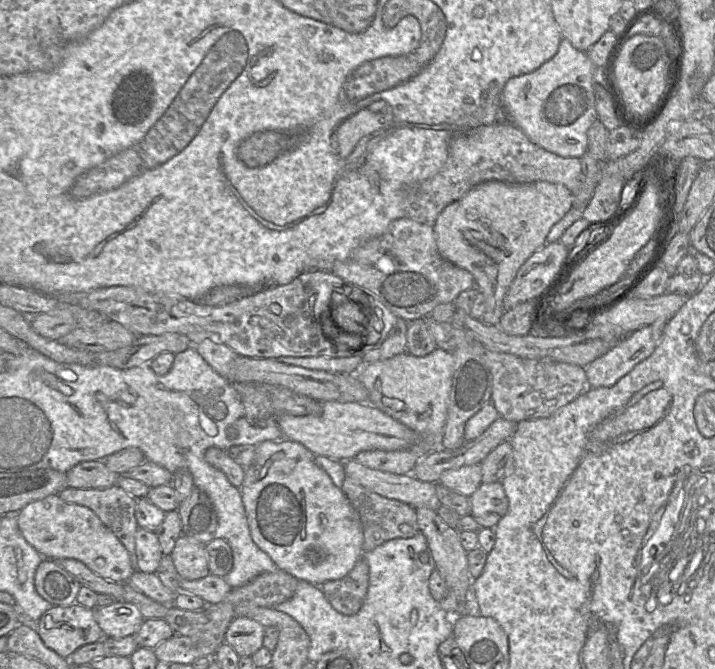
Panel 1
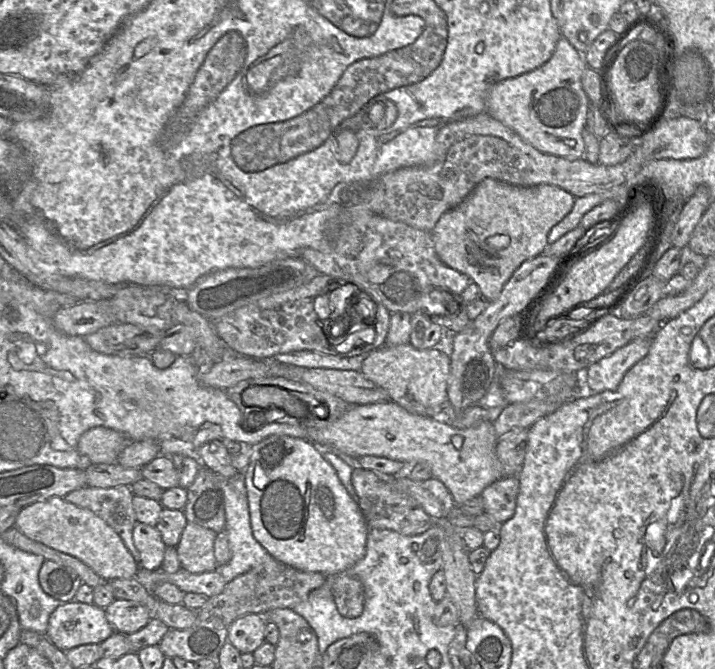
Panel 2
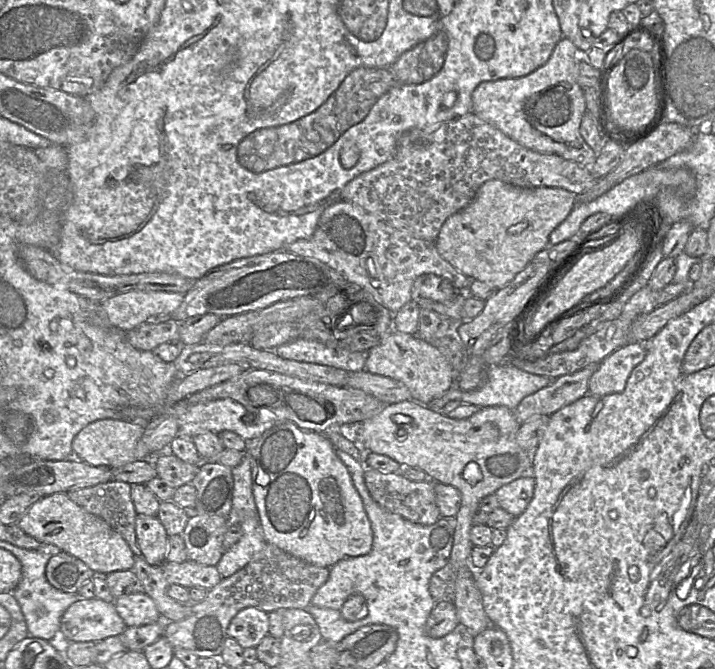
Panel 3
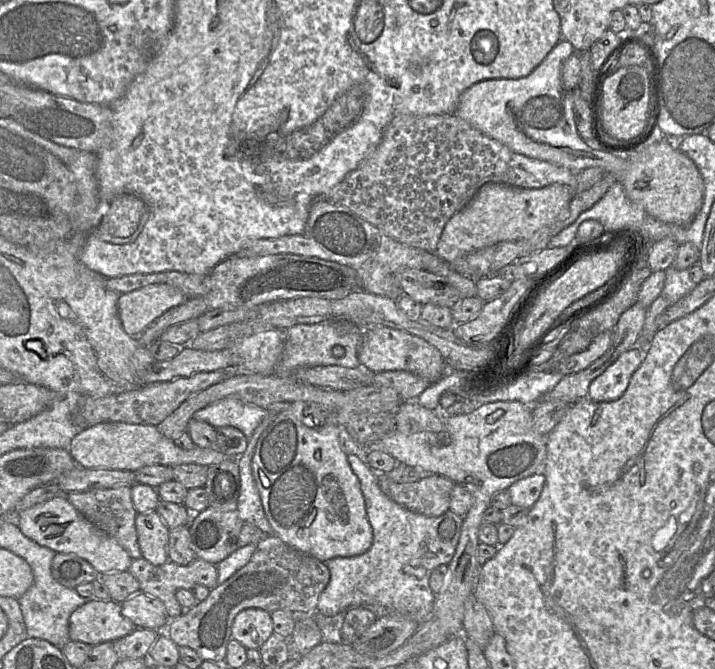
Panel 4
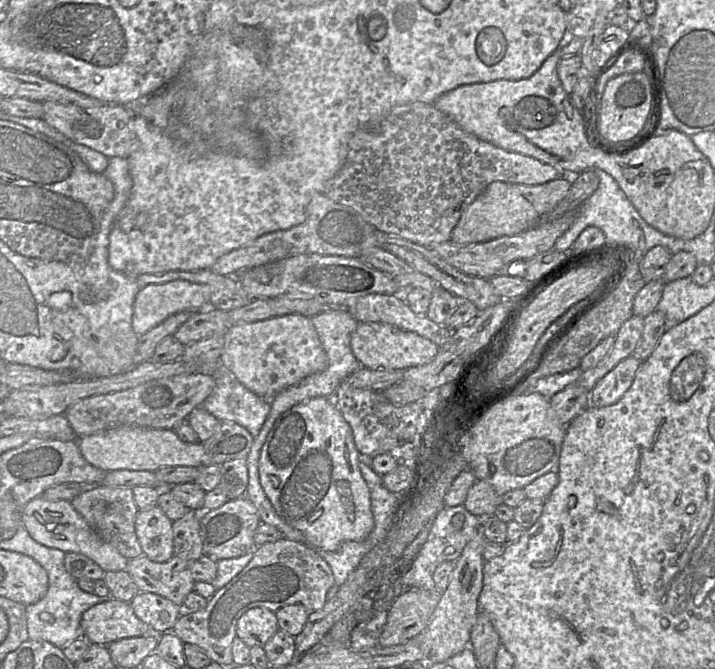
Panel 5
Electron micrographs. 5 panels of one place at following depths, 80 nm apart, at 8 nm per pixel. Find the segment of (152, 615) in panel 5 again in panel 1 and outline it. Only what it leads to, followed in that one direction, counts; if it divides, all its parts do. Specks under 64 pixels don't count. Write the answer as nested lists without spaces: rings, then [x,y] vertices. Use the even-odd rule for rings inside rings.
[[[115,600],[111,605],[97,607],[94,610],[104,638],[135,635],[145,620],[134,604],[123,600]]]

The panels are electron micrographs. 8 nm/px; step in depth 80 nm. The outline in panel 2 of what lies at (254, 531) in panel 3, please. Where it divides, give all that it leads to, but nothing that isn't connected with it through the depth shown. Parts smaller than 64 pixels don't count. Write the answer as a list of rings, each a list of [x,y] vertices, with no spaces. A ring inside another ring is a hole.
[[[222,477],[226,524],[232,557],[217,570],[228,583],[268,561],[272,555],[254,538],[247,494],[238,492],[229,479]]]

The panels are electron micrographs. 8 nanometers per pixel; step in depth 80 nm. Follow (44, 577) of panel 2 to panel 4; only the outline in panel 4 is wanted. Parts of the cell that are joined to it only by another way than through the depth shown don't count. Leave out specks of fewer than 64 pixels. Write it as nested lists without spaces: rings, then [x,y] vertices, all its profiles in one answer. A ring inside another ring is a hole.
[[[56,553],[51,573],[58,583],[72,589],[100,577],[100,573],[87,560],[74,553]]]

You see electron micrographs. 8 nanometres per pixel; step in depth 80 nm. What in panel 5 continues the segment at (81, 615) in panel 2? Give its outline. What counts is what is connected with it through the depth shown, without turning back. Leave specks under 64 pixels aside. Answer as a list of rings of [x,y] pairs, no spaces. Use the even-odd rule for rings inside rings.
[[[111,597],[83,613],[81,629],[82,637],[89,643],[101,645],[153,633],[149,626],[134,614],[129,602]]]

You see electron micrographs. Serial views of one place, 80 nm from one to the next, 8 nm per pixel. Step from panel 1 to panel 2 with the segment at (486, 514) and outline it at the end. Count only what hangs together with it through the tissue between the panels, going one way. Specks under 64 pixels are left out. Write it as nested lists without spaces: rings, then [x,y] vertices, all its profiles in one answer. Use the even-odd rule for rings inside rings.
[[[506,476],[493,482],[480,494],[484,513],[488,513],[497,522],[507,521],[515,513],[518,492],[517,476]]]

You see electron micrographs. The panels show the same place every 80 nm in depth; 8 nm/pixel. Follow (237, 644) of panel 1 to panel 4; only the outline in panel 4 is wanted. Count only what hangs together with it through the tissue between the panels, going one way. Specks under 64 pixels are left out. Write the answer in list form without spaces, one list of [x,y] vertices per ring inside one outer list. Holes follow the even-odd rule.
[[[248,608],[236,615],[231,638],[246,649],[259,649],[273,633],[271,613],[259,608]]]

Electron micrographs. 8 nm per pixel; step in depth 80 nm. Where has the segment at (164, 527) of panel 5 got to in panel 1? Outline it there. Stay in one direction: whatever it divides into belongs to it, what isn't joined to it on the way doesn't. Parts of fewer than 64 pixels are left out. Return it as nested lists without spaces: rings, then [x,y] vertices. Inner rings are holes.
[[[138,527],[135,548],[137,570],[144,573],[156,573],[164,556],[156,532]]]

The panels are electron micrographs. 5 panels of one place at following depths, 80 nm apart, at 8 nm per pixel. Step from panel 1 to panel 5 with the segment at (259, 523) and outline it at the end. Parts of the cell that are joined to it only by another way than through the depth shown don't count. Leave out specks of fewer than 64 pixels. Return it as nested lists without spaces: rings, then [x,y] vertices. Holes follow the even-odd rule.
[[[319,396],[299,403],[281,414],[267,435],[259,458],[260,484],[270,500],[276,513],[294,529],[304,536],[306,545],[316,550],[336,551],[346,541],[364,541],[374,529],[374,518],[371,511],[370,491],[359,469],[360,452],[357,450],[350,425],[345,421],[332,396]]]

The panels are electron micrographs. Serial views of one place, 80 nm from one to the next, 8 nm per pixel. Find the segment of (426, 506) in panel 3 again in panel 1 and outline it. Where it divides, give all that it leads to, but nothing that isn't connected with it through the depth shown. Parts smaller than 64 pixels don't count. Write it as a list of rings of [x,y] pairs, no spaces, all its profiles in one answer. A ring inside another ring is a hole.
[[[349,478],[345,479],[341,490],[359,514],[364,535],[364,553],[374,550],[389,540],[411,538],[419,533],[415,508],[409,504],[371,492]]]

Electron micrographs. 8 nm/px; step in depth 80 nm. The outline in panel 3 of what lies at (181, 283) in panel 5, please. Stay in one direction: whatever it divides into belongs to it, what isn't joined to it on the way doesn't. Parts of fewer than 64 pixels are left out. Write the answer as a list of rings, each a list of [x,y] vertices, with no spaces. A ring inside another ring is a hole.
[[[129,291],[100,302],[108,327],[123,331],[159,318],[170,318],[182,304],[184,295],[165,291]]]

